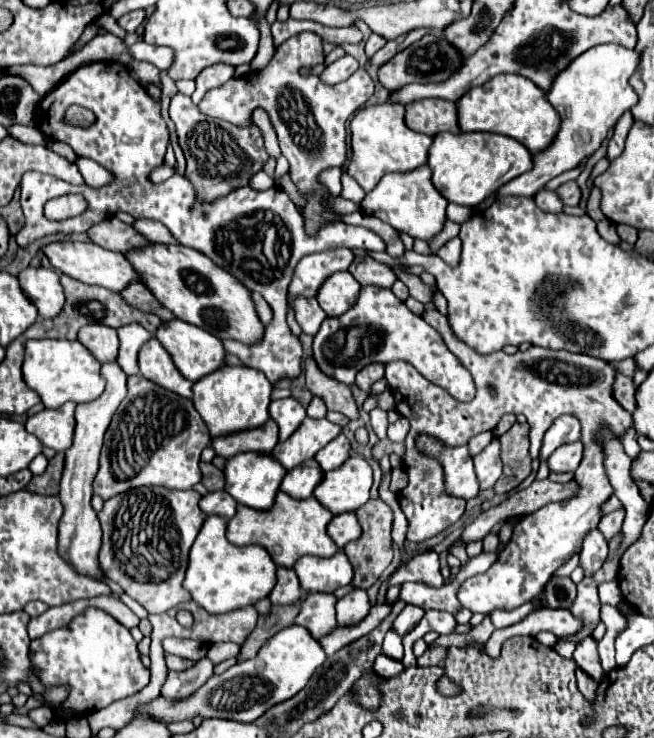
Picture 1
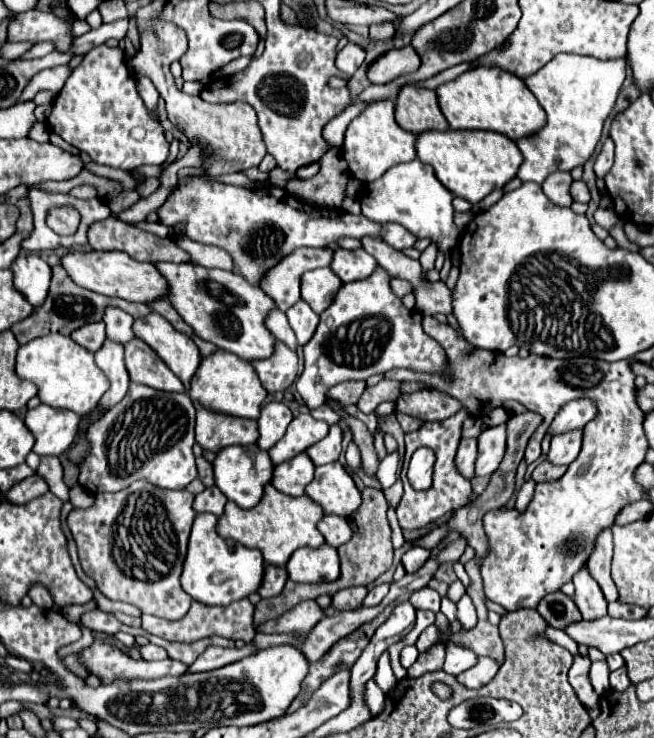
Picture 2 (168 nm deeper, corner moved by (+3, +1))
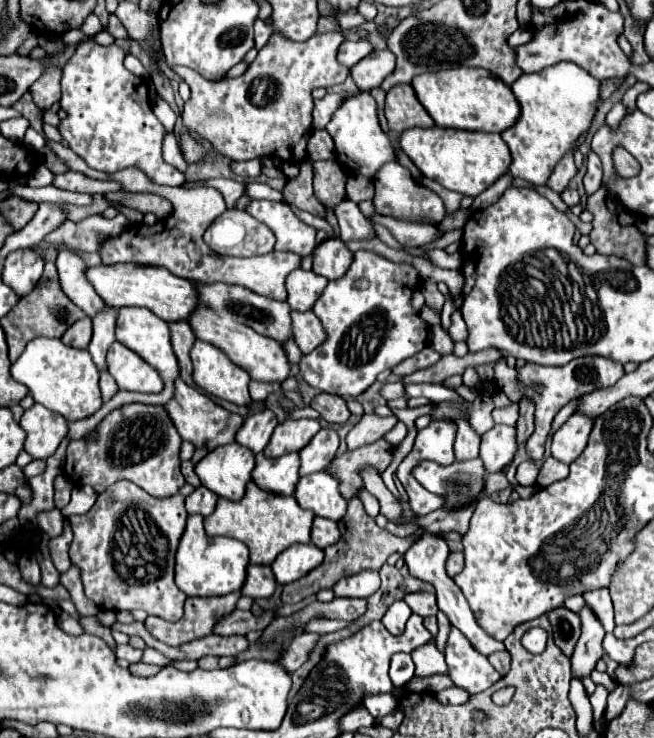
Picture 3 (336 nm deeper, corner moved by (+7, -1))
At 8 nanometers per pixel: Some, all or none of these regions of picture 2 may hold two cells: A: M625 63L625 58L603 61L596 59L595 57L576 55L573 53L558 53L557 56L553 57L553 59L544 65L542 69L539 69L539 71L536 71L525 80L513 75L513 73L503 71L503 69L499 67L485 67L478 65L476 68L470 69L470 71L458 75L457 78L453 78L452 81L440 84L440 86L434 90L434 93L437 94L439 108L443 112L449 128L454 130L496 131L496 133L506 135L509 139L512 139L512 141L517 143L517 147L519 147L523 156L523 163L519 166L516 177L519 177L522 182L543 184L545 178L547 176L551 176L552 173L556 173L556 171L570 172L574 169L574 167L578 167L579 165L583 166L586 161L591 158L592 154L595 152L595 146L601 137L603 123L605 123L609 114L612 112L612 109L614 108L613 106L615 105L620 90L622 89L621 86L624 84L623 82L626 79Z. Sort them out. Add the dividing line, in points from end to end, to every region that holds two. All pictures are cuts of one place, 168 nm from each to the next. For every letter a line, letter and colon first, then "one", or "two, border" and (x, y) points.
A: two, border (525, 80), (524, 84), (541, 107), (545, 120), (534, 132), (522, 136), (515, 141)

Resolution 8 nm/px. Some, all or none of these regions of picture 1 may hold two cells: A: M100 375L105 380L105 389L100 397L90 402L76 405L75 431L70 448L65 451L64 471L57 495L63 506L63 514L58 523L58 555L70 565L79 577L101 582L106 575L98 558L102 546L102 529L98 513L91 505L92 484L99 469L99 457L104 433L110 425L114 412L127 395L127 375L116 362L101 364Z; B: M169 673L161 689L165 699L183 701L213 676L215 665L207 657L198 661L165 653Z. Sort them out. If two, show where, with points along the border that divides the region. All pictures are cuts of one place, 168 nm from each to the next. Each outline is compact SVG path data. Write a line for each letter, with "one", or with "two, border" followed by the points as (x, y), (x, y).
A: one
B: two, border (196, 661), (187, 669), (169, 671)

